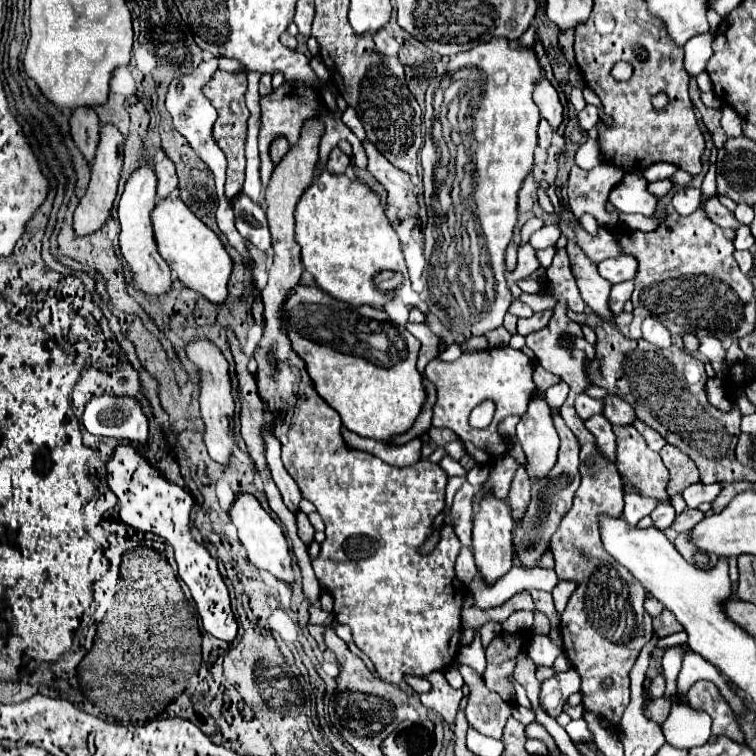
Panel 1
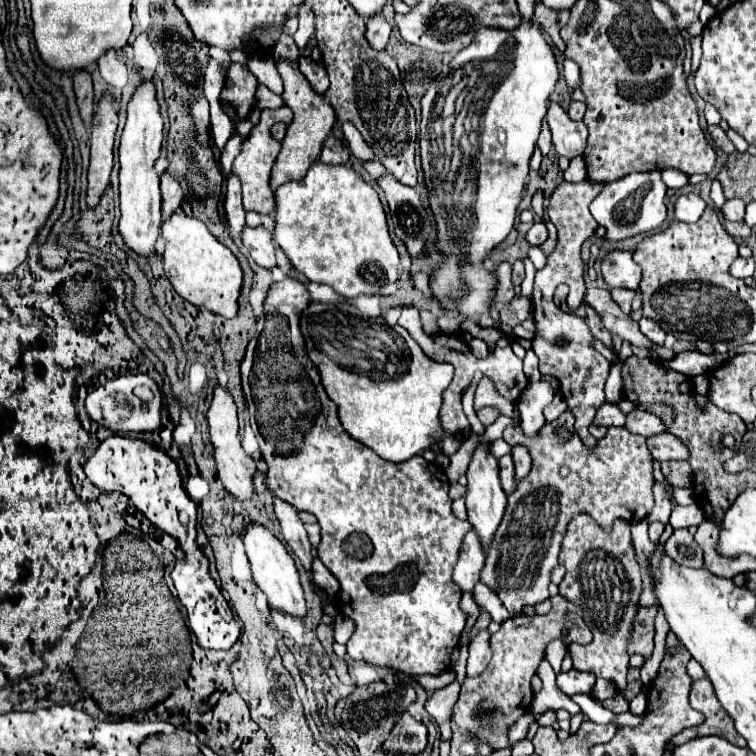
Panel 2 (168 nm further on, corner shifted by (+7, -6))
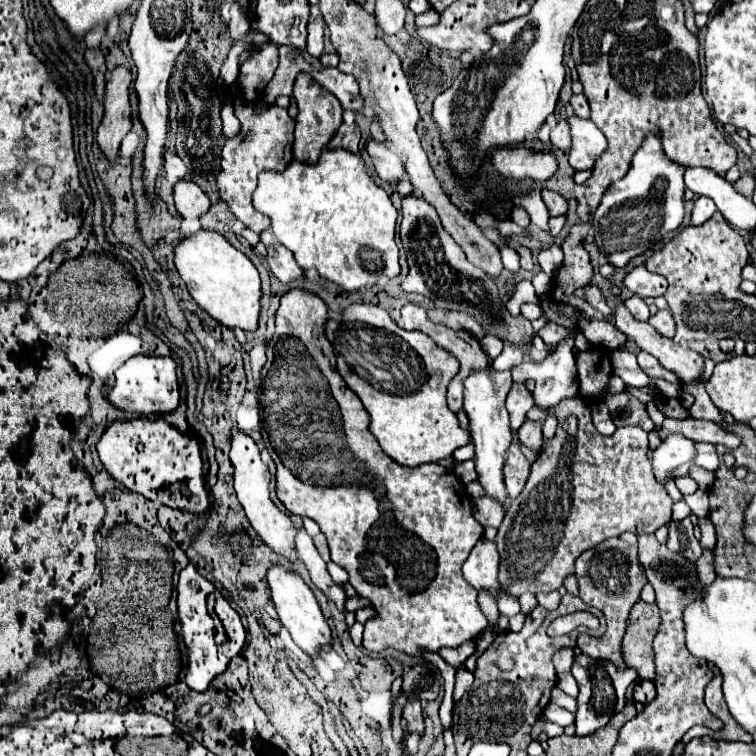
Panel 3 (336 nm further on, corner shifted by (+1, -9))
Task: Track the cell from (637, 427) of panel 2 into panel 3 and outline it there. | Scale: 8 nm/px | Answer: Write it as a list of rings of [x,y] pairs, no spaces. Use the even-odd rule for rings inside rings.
[[[664,418],[662,428],[658,430],[658,436],[664,440],[668,434],[684,434],[686,438],[692,438],[694,442],[710,442],[710,444],[724,444],[728,448],[740,446],[740,438],[722,430],[714,422],[708,420],[696,420],[696,418],[686,418],[686,420],[676,420],[676,418]]]

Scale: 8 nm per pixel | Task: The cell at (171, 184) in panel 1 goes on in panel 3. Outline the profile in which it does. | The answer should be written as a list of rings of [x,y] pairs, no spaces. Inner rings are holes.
[[[180,180],[174,186],[174,202],[182,218],[198,218],[210,208],[208,196],[194,182]]]

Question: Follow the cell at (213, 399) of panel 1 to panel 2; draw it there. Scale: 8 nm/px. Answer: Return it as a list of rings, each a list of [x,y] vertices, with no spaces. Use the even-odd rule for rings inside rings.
[[[220,385],[214,389],[214,399],[208,409],[208,425],[210,425],[210,439],[214,445],[214,459],[218,467],[218,475],[224,483],[224,487],[240,501],[248,501],[254,497],[254,473],[256,473],[256,461],[242,449],[240,437],[238,437],[238,419],[236,419],[236,405],[226,389]]]

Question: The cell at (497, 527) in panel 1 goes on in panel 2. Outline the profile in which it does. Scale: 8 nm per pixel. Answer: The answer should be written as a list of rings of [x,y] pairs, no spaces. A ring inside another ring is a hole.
[[[478,443],[468,471],[468,493],[466,493],[466,507],[468,507],[468,521],[474,525],[474,531],[478,533],[478,537],[482,539],[482,547],[486,549],[490,545],[490,539],[494,535],[494,531],[498,529],[498,523],[502,521],[502,515],[506,511],[506,493],[502,491],[500,485],[500,477],[498,477],[498,459],[490,453],[490,445],[488,443]]]

